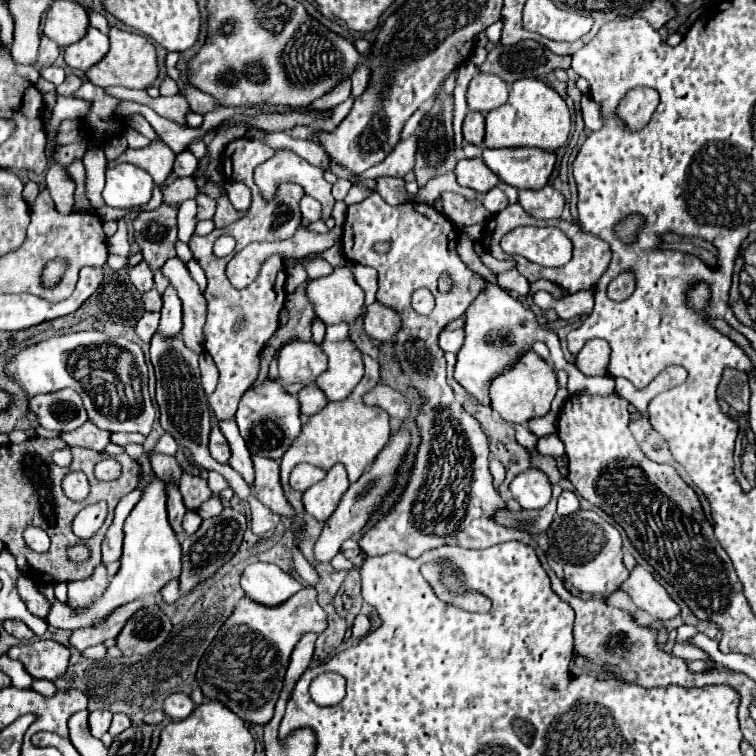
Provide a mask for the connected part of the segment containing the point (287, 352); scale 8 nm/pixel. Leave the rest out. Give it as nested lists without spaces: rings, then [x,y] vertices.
[[[291,341],[279,351],[277,365],[283,383],[313,385],[317,375],[327,369],[327,357],[313,341]]]

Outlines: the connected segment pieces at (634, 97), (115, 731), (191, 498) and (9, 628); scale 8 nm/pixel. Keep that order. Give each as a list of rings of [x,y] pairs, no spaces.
[[[637,87],[625,95],[623,103],[619,105],[619,115],[623,115],[623,121],[635,127],[635,131],[639,131],[649,123],[657,105],[659,105],[659,93],[655,89]]]
[[[115,713],[115,715],[113,715],[113,721],[111,721],[111,727],[109,727],[109,733],[111,733],[113,737],[117,737],[117,735],[119,735],[121,731],[125,731],[129,725],[131,725],[131,721],[129,721],[127,715]]]
[[[183,473],[181,475],[179,489],[181,489],[181,495],[183,495],[185,507],[191,509],[191,511],[195,511],[205,499],[211,497],[207,481],[199,475],[193,475],[193,473]]]
[[[3,621],[3,627],[7,633],[11,633],[19,639],[33,639],[33,631],[23,621]]]

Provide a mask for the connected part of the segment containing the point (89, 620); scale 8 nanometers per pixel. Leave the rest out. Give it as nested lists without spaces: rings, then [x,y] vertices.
[[[155,479],[143,489],[141,501],[135,505],[135,509],[129,513],[125,519],[125,543],[123,543],[123,557],[121,557],[121,567],[119,571],[111,577],[107,591],[85,611],[77,611],[71,615],[67,611],[67,605],[57,601],[53,597],[53,585],[43,583],[39,585],[41,593],[47,597],[51,603],[47,623],[53,627],[63,627],[63,629],[77,629],[77,627],[89,627],[93,623],[101,623],[115,607],[135,601],[143,595],[157,595],[171,579],[179,577],[181,571],[181,543],[177,539],[177,533],[171,529],[169,519],[167,519],[167,509],[165,509],[165,491],[163,491],[163,481]]]

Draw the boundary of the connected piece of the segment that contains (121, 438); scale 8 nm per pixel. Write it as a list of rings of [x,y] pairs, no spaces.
[[[111,433],[111,443],[127,445],[127,443],[143,443],[145,437],[139,433]]]

